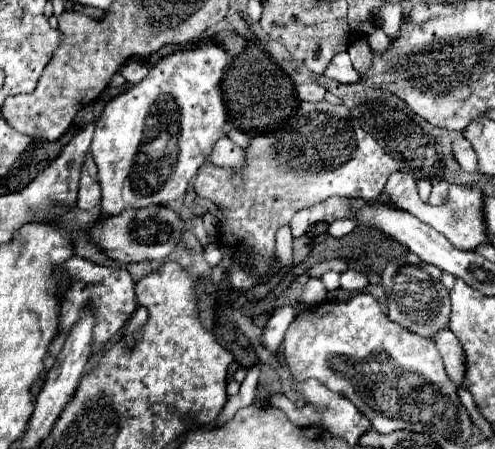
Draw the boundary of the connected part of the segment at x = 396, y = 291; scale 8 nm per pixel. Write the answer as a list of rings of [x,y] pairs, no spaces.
[[[409,253],[385,267],[381,273],[381,283],[387,293],[387,315],[391,321],[427,339],[433,339],[439,329],[449,329],[447,323],[451,315],[451,299],[449,289],[445,289],[441,283],[441,269],[427,265],[417,255]]]

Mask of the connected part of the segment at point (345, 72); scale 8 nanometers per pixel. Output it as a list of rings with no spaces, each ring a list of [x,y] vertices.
[[[347,51],[337,53],[331,59],[331,63],[327,65],[327,69],[325,69],[323,75],[329,77],[329,79],[335,79],[339,83],[357,83],[359,81],[359,73],[355,71],[355,67],[353,67]]]

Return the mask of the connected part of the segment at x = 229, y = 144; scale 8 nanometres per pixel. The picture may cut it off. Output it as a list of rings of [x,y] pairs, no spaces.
[[[221,137],[215,147],[213,153],[209,155],[209,163],[215,167],[241,167],[245,163],[245,151],[235,145],[233,141],[229,141],[227,137]]]

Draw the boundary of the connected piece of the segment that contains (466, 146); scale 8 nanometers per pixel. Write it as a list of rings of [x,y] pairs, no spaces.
[[[459,135],[459,137],[453,141],[453,155],[455,155],[457,163],[461,165],[461,169],[465,169],[465,171],[469,171],[469,173],[477,171],[477,155],[475,155],[471,143],[469,143],[463,135]]]

